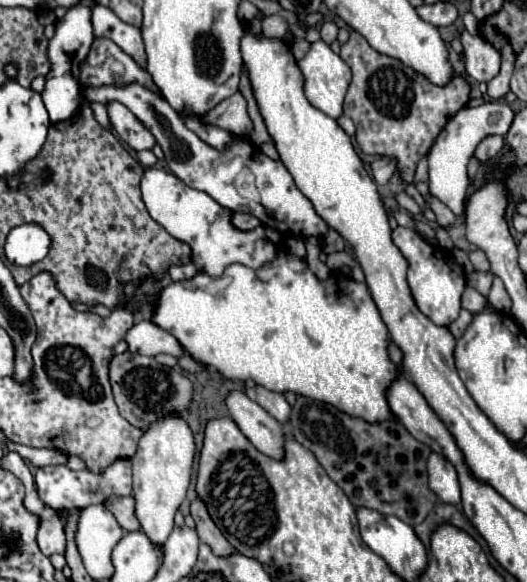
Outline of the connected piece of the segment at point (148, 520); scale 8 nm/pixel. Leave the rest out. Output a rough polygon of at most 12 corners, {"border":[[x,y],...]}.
{"border":[[181,415],[151,423],[133,463],[135,513],[159,545],[185,499],[195,441]]}

